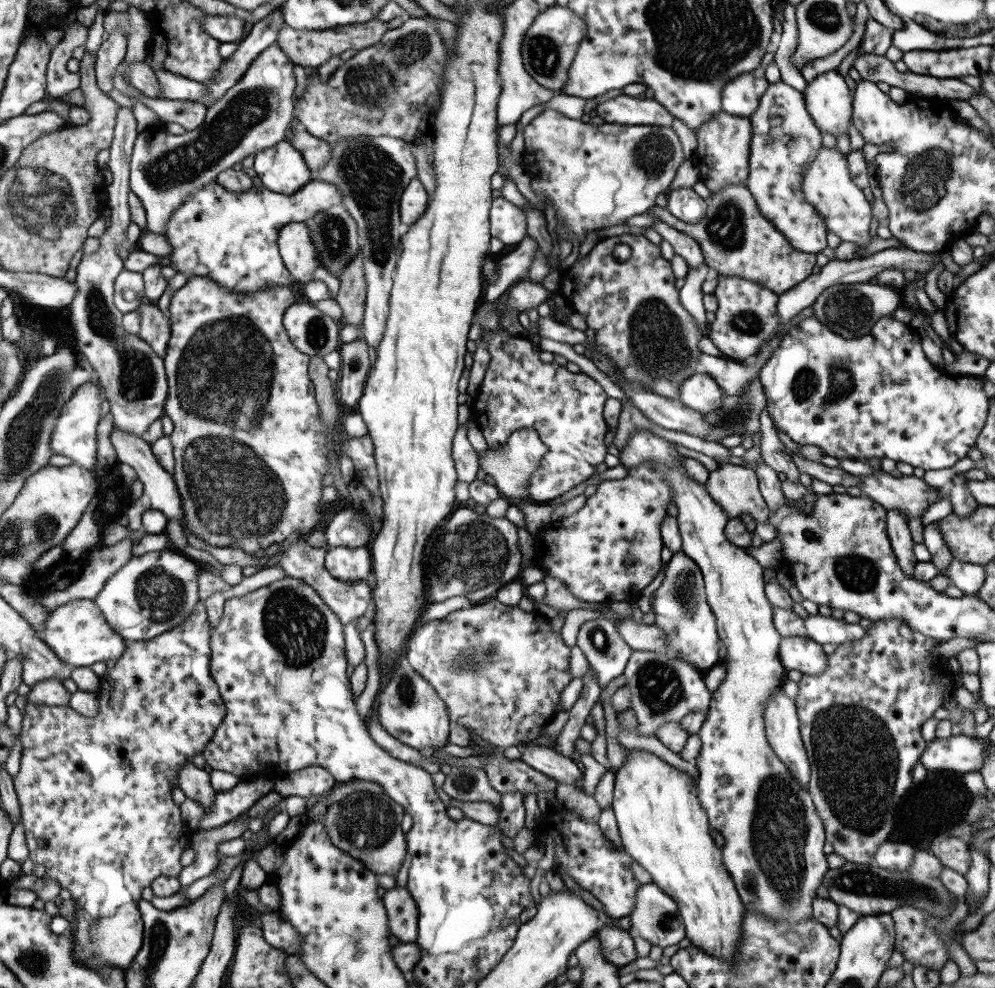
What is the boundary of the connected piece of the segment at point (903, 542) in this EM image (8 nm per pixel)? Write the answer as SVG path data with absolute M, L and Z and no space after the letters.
M886 510L885 530L899 568L903 574L911 577L916 560L911 551L914 542L909 535L908 520L899 510Z

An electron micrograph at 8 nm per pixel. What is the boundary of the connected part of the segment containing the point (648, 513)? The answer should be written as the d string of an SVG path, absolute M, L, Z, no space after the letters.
M637 464L637 467L633 467L627 470L627 475L619 480L605 480L596 485L595 493L585 499L583 507L579 508L577 512L567 518L561 518L555 522L548 522L543 526L535 535L534 540L534 563L542 571L545 577L551 577L560 580L568 589L569 592L576 596L583 602L594 603L608 603L608 602L621 602L627 601L628 603L635 603L641 596L641 590L647 586L655 575L664 565L659 558L659 552L663 548L662 540L659 534L659 527L661 527L661 521L667 517L665 507L667 504L674 502L674 492L672 488L662 479L664 474L657 468L651 466L651 464Z

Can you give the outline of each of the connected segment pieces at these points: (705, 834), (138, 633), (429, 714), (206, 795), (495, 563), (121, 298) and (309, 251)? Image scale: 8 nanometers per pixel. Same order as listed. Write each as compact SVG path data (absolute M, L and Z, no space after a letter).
M641 749L630 750L626 763L615 769L611 809L618 826L622 848L633 861L649 873L652 884L675 902L683 923L684 937L689 943L714 958L738 958L741 921L745 909L727 870L723 867L720 848L709 835L711 828L705 811L697 800L696 783L693 783L693 778L688 777L685 771L674 769L661 761L653 753Z
M176 551L146 552L141 556L128 556L126 563L118 568L107 581L105 588L96 598L114 631L125 641L149 640L177 626L200 601L197 590L199 568L197 563Z
M406 663L393 668L387 685L377 694L377 716L385 732L411 748L438 749L447 743L449 726L445 703L435 694L429 683Z
M186 762L177 775L177 786L189 800L194 800L203 809L210 808L216 792L211 788L209 773Z
M456 507L428 538L424 549L422 569L427 605L451 596L465 596L473 603L486 600L520 573L520 561L515 525L505 518L476 514L469 507Z
M123 268L114 280L113 302L116 309L124 315L137 309L144 301L142 273Z
M304 221L290 222L279 229L276 245L284 267L293 281L309 282L316 268L314 246Z

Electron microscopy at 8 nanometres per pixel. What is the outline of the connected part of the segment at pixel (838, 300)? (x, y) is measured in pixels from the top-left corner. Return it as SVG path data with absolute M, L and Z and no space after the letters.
M871 283L859 284L834 284L825 288L810 304L813 309L812 315L831 332L837 333L846 339L855 339L865 336L881 317L892 314L901 306L902 293L889 286L879 286Z

